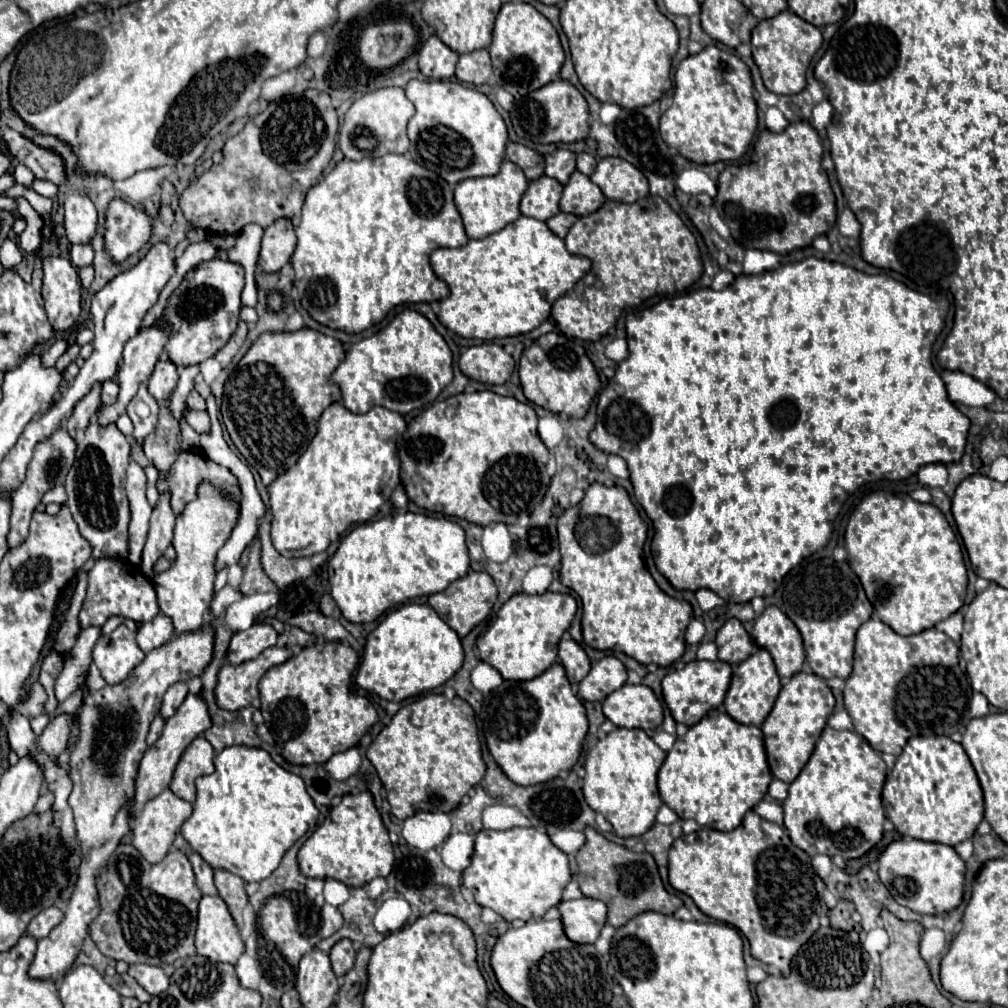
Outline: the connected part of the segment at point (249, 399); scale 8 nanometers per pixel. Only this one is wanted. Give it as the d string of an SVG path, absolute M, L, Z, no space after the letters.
M312 328L266 332L228 376L224 384L222 420L232 442L246 462L258 470L266 486L298 462L316 434L322 412L340 400L340 388L328 382L344 356L346 350L340 340Z

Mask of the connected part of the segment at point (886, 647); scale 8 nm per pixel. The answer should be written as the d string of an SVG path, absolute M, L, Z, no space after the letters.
M870 618L868 622L864 622L858 632L856 632L856 652L854 652L854 672L850 674L850 678L846 680L846 688L844 688L844 706L852 718L852 724L856 728L856 732L860 736L864 736L868 740L868 744L876 750L876 752L888 752L888 754L894 754L898 756L906 744L908 738L912 736L950 736L954 732L960 732L964 728L964 716L966 716L966 710L968 710L968 680L964 676L964 672L960 670L958 666L958 646L940 630L936 628L930 628L930 630L924 630L920 634L914 634L914 636L900 636L896 634L890 626L886 626L882 620L878 618Z

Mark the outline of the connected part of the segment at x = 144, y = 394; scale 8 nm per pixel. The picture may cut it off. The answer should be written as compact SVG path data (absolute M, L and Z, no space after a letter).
M146 382L140 384L136 396L130 400L126 414L130 416L132 424L134 424L134 432L130 436L130 440L134 440L136 444L144 444L144 438L154 430L156 426L156 416L158 416L158 402L148 394Z

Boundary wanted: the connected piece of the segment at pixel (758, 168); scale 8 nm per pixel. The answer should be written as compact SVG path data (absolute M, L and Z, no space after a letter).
M792 122L784 132L774 134L764 130L754 146L752 162L746 166L726 166L718 178L716 208L720 218L732 232L732 238L742 248L770 250L776 254L788 254L812 244L820 234L826 234L836 224L836 198L830 188L828 176L822 170L822 140L810 122Z

